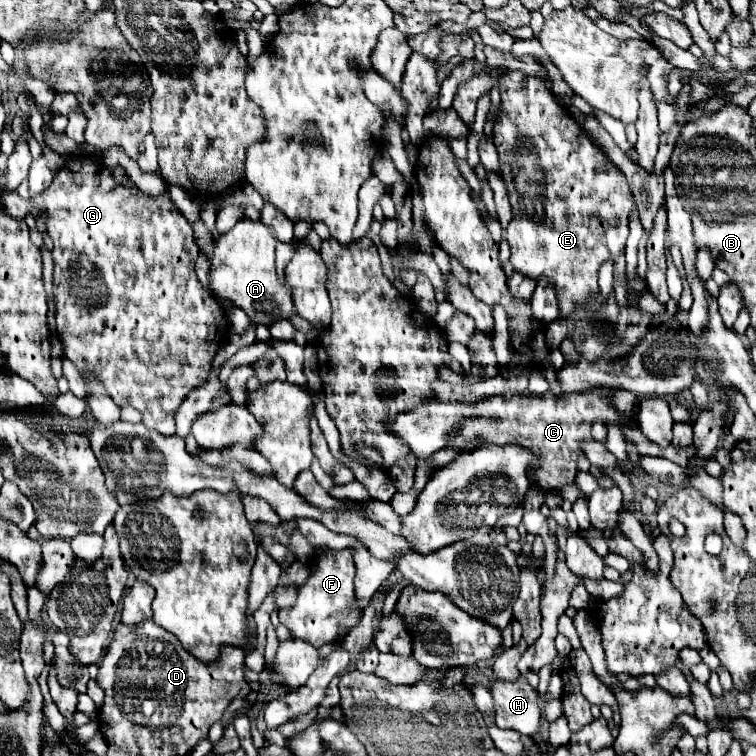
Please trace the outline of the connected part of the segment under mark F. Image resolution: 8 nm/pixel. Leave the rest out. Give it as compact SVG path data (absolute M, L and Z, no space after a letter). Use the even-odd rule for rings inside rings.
M349 548L315 550L311 564L309 564L309 578L303 586L299 586L295 606L279 608L281 624L291 630L293 638L301 638L301 640L313 644L315 648L335 642L337 638L347 634L351 628L355 628L363 618L361 610L357 608L353 578L355 578L353 550L349 550Z

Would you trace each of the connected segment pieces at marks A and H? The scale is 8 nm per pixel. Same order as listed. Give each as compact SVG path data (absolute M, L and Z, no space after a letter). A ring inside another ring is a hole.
M243 218L229 232L219 236L211 264L211 288L219 296L229 298L235 306L243 308L251 322L265 326L279 320L289 320L293 314L297 314L287 280L277 276L275 244L277 238L267 224L261 220Z
M519 676L515 682L493 682L491 684L495 700L495 724L499 728L509 728L525 736L541 732L541 694Z

